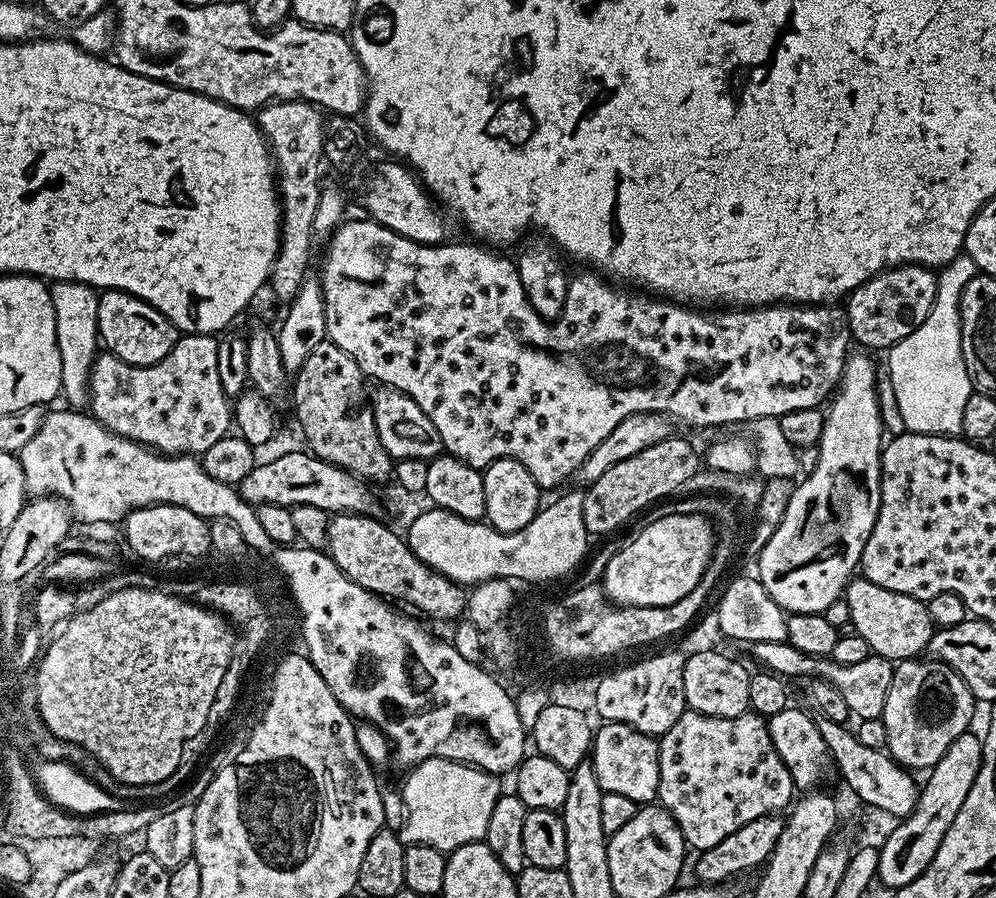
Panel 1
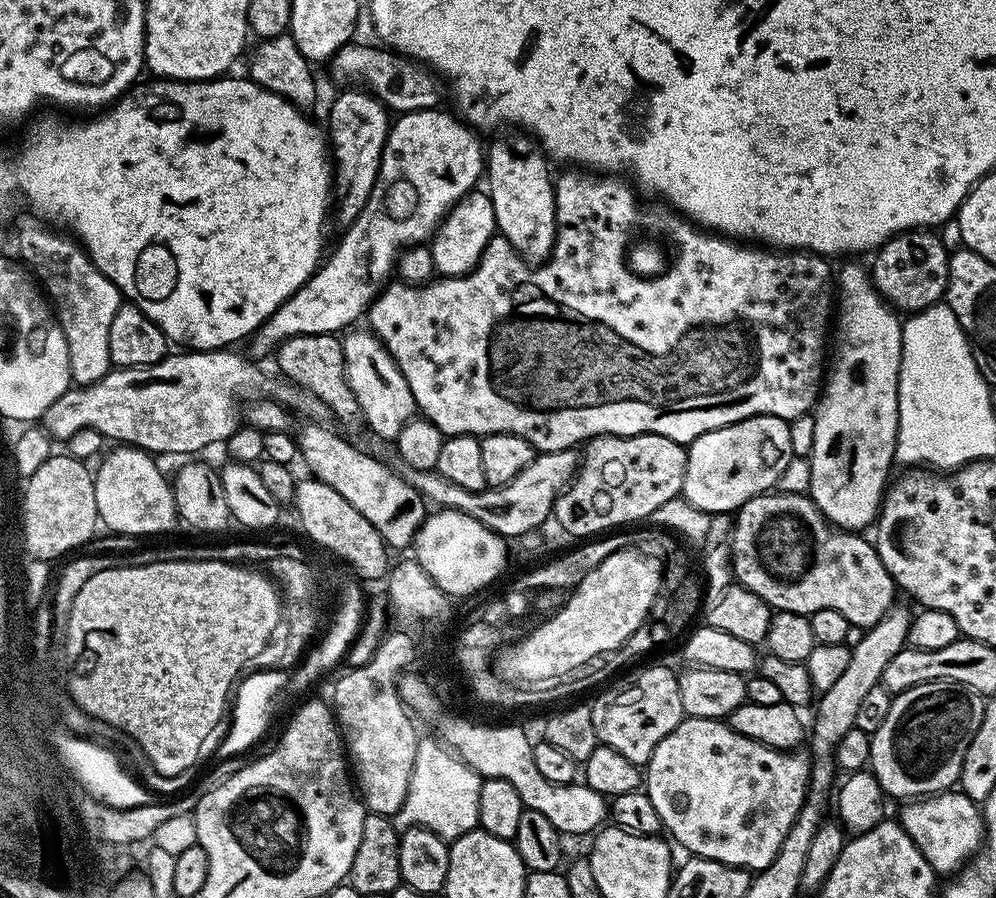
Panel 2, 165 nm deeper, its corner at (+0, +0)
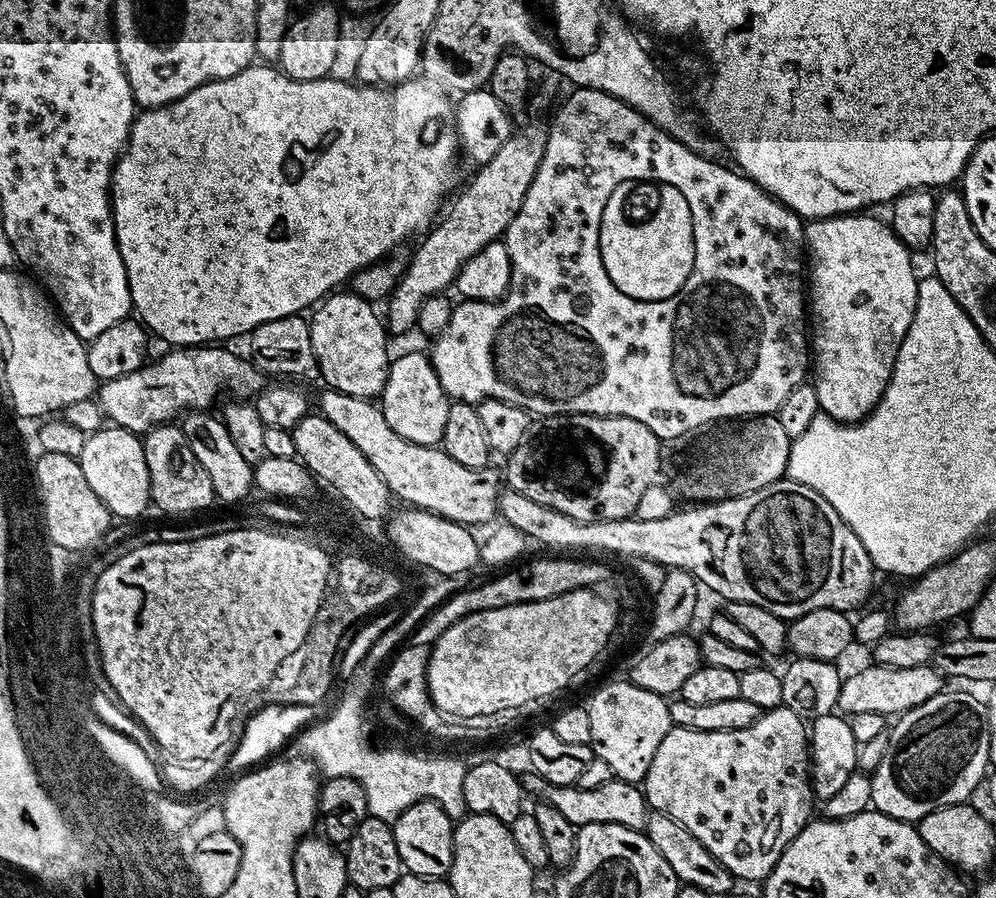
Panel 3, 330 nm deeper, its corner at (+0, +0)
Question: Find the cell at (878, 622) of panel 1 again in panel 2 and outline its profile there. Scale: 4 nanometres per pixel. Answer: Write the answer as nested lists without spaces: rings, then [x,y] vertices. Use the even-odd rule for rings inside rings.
[[[773,490],[763,496],[750,498],[750,502],[746,502],[738,509],[734,519],[736,519],[736,525],[732,528],[730,547],[732,575],[735,583],[741,588],[758,594],[758,598],[762,598],[773,610],[778,612],[797,612],[807,617],[818,610],[838,610],[838,614],[842,614],[848,620],[849,624],[857,624],[867,630],[873,628],[894,607],[895,600],[892,599],[898,596],[898,589],[896,583],[892,581],[892,575],[886,570],[886,566],[882,566],[882,558],[878,558],[875,543],[871,539],[863,540],[863,535],[854,532],[845,532],[843,528],[833,528],[828,523],[828,519],[820,513],[818,506],[812,501],[811,496],[799,492]]]

